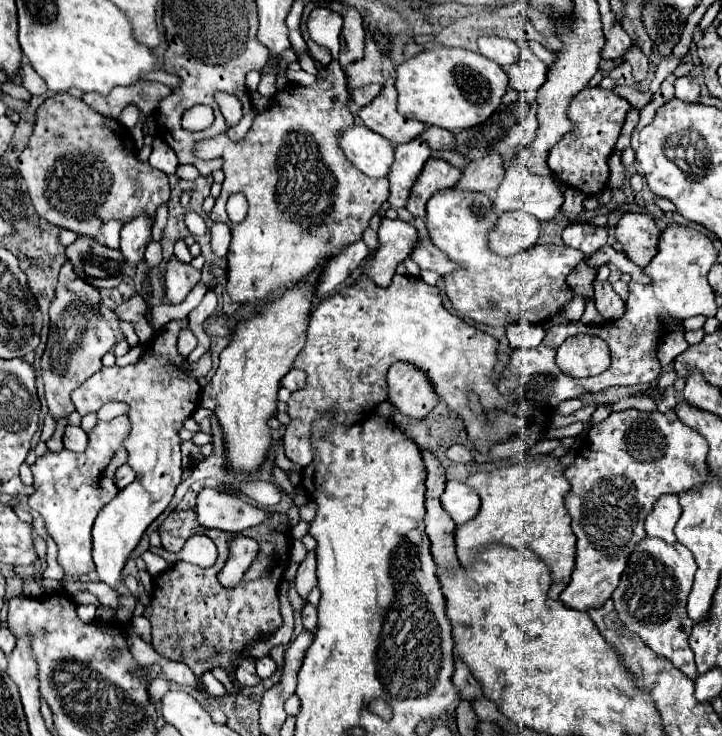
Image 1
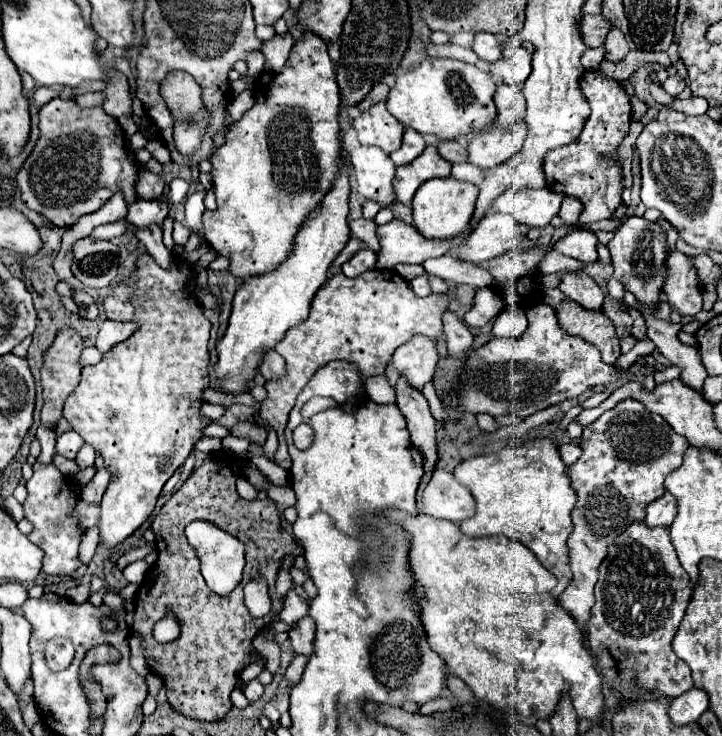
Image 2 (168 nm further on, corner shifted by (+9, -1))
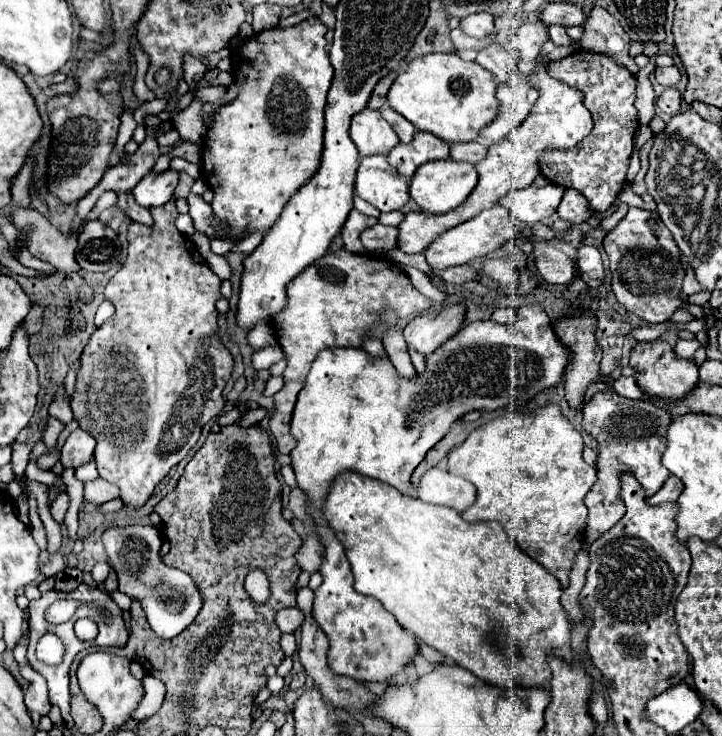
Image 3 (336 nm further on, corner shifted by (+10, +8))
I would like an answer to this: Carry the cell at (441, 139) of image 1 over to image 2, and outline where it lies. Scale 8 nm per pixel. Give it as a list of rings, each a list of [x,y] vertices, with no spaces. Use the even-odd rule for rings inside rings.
[[[456,140],[450,142],[440,142],[438,144],[438,152],[442,158],[446,158],[450,164],[460,164],[460,162],[468,162],[468,148],[462,146]]]

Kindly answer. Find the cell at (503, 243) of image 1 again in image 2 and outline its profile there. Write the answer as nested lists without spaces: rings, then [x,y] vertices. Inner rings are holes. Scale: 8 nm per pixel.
[[[498,212],[486,214],[464,240],[464,244],[458,246],[456,258],[480,264],[518,248],[522,238],[524,236],[520,232],[520,226],[512,216]]]

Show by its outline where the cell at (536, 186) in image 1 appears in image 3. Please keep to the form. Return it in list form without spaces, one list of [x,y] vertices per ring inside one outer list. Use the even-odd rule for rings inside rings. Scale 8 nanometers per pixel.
[[[545,185],[545,187],[525,187],[517,191],[509,191],[505,197],[501,197],[501,205],[509,209],[509,213],[527,225],[535,225],[543,219],[549,219],[555,211],[557,205],[561,203],[565,189],[559,185]]]

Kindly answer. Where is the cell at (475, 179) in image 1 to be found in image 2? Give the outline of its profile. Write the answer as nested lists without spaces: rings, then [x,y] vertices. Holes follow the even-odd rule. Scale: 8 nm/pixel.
[[[516,124],[512,130],[500,128],[484,128],[468,142],[468,160],[480,168],[492,168],[510,158],[516,150],[520,150],[526,138],[526,126]]]

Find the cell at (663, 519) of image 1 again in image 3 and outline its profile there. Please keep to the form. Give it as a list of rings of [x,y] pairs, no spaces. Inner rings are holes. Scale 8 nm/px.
[[[671,475],[671,477],[665,481],[665,485],[663,485],[655,495],[647,497],[647,503],[649,503],[649,505],[675,503],[675,501],[677,501],[677,497],[681,495],[681,491],[683,491],[683,483],[681,483],[675,475]]]

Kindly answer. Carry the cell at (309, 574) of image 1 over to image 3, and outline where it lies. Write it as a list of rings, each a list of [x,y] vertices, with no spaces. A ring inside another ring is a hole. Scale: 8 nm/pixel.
[[[297,605],[285,607],[285,609],[277,611],[277,615],[275,615],[275,623],[283,633],[293,633],[303,623],[303,619],[305,619],[305,615]]]

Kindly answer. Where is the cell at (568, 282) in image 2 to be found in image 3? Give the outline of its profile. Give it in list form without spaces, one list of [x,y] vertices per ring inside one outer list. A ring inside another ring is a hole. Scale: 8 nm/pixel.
[[[547,241],[533,243],[533,257],[541,277],[551,285],[569,285],[577,277],[575,263]]]

